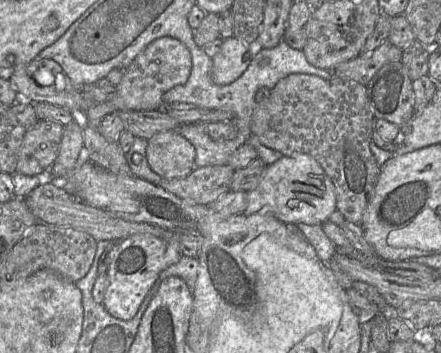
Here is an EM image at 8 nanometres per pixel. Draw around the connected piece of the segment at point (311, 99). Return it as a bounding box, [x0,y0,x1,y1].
[250,73,381,225]

